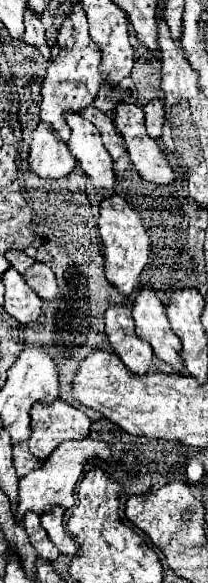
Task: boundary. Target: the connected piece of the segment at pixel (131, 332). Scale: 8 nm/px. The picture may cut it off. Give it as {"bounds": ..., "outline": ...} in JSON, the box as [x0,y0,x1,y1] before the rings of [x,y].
{"bounds":[105,305,153,375],"outline":[[[111,305],[105,313],[105,331],[111,347],[121,357],[131,373],[143,375],[149,371],[153,349],[149,341],[141,339],[135,333],[131,307],[129,305]]]}

